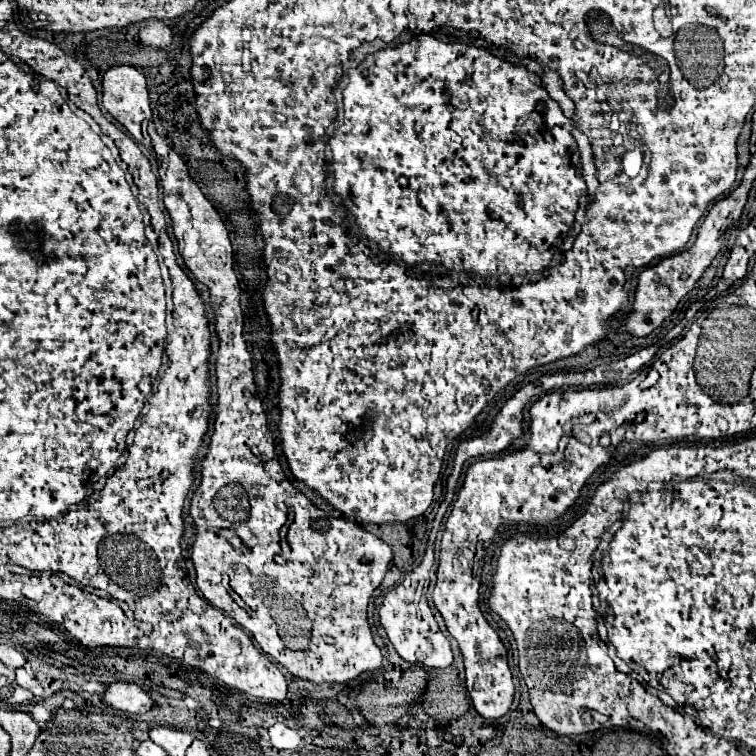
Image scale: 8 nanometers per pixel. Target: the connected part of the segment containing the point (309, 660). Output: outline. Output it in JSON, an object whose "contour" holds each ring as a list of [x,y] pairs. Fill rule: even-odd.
{"contour":[[[114,65],[114,67],[110,67],[110,69],[108,69],[108,71],[106,71],[106,73],[104,73],[104,79],[102,79],[102,89],[104,89],[104,95],[102,95],[102,105],[104,105],[104,109],[106,109],[106,111],[108,111],[108,113],[110,113],[110,115],[112,115],[112,117],[114,117],[114,119],[116,119],[116,121],[118,121],[118,123],[120,123],[120,125],[124,125],[124,127],[126,127],[126,129],[128,129],[128,131],[130,131],[130,135],[134,135],[134,139],[140,139],[140,143],[142,143],[142,145],[150,145],[150,147],[152,147],[152,149],[154,149],[154,151],[152,151],[152,155],[154,155],[154,157],[156,157],[156,161],[158,161],[158,165],[160,165],[160,167],[158,167],[158,175],[160,175],[160,181],[162,181],[162,189],[164,189],[164,205],[166,205],[166,211],[168,211],[168,213],[170,213],[170,219],[172,219],[172,224],[173,224],[173,232],[174,232],[174,237],[176,237],[176,241],[178,241],[178,245],[180,245],[180,255],[182,255],[182,259],[184,259],[184,263],[186,263],[186,267],[188,267],[188,269],[190,269],[190,271],[192,271],[192,273],[194,273],[194,277],[196,277],[196,279],[198,279],[198,281],[202,281],[202,283],[204,283],[204,285],[206,285],[206,287],[208,287],[208,289],[210,289],[210,301],[212,301],[212,307],[214,307],[214,319],[216,319],[216,333],[218,333],[218,337],[220,337],[220,353],[218,353],[218,361],[216,361],[216,375],[218,375],[218,405],[216,405],[216,421],[214,421],[214,433],[212,433],[212,439],[210,439],[210,449],[208,449],[208,453],[206,453],[206,457],[204,457],[204,461],[202,461],[202,483],[200,483],[200,487],[198,487],[198,489],[196,489],[196,491],[194,491],[194,495],[192,495],[192,505],[190,505],[190,515],[192,515],[192,519],[194,519],[194,523],[196,523],[196,541],[194,541],[194,547],[192,547],[192,563],[194,563],[194,569],[196,569],[196,585],[198,585],[198,589],[200,589],[200,591],[202,591],[202,595],[204,595],[204,597],[206,597],[206,599],[208,599],[208,601],[210,601],[210,603],[212,603],[212,605],[214,605],[214,607],[218,607],[218,609],[222,609],[222,611],[224,611],[224,613],[226,613],[226,615],[228,615],[228,617],[232,617],[232,619],[234,619],[234,621],[236,621],[236,623],[238,623],[238,625],[240,625],[240,627],[244,627],[244,629],[246,629],[246,631],[248,631],[248,633],[250,633],[250,635],[252,635],[252,637],[254,637],[254,639],[256,639],[256,643],[258,643],[258,645],[260,645],[260,649],[262,649],[262,651],[264,651],[264,653],[266,653],[266,655],[270,655],[270,657],[272,657],[272,659],[274,659],[274,661],[278,661],[278,663],[280,663],[280,665],[282,665],[282,667],[286,667],[286,669],[288,669],[288,671],[290,671],[290,673],[292,673],[292,675],[296,675],[296,677],[302,677],[302,679],[308,679],[308,681],[312,681],[312,683],[348,683],[348,681],[352,681],[352,679],[356,679],[356,677],[358,677],[358,675],[362,675],[362,673],[366,673],[366,671],[378,671],[378,669],[380,669],[380,667],[382,667],[382,651],[380,651],[380,647],[378,647],[378,645],[376,645],[376,643],[374,643],[374,637],[372,637],[372,629],[370,629],[370,623],[368,623],[368,617],[366,617],[366,609],[368,609],[368,601],[370,601],[370,597],[372,597],[372,593],[374,593],[374,591],[376,591],[376,589],[378,589],[378,585],[380,585],[380,583],[382,583],[382,579],[384,579],[384,575],[386,575],[386,571],[388,571],[388,567],[390,567],[390,563],[392,563],[392,549],[390,549],[390,545],[388,545],[388,543],[384,543],[384,541],[382,541],[382,539],[378,539],[378,537],[376,537],[376,535],[372,535],[372,533],[368,533],[368,531],[364,531],[364,529],[362,529],[362,527],[358,527],[358,525],[354,525],[354,523],[350,523],[350,521],[344,521],[344,519],[336,519],[336,517],[328,517],[328,515],[326,515],[326,513],[324,513],[324,511],[322,511],[322,509],[318,509],[318,507],[314,507],[314,505],[312,505],[312,503],[310,503],[310,501],[308,501],[308,499],[306,499],[306,497],[304,497],[304,495],[302,495],[302,493],[300,493],[300,491],[298,491],[298,489],[296,489],[296,487],[294,487],[294,485],[292,485],[292,483],[290,483],[290,481],[288,481],[288,479],[289,479],[289,480],[290,480],[290,477],[288,477],[288,475],[292,475],[292,474],[291,474],[291,471],[290,471],[290,469],[289,469],[289,467],[288,467],[288,463],[287,463],[287,460],[286,460],[286,458],[285,458],[285,456],[284,456],[284,454],[283,454],[283,452],[282,452],[282,449],[281,449],[281,447],[275,447],[275,452],[276,452],[276,453],[274,453],[274,440],[275,440],[275,442],[278,442],[278,444],[279,444],[279,443],[281,443],[281,439],[280,439],[280,434],[279,434],[279,431],[278,431],[278,435],[276,435],[276,437],[274,437],[274,439],[272,439],[272,435],[270,435],[270,431],[268,431],[268,427],[269,427],[269,430],[270,430],[270,425],[268,425],[268,423],[266,423],[266,415],[264,415],[264,409],[262,409],[262,401],[261,401],[261,399],[260,399],[260,397],[259,397],[259,396],[258,396],[258,395],[256,395],[256,383],[254,383],[254,375],[252,375],[252,359],[250,359],[250,353],[248,353],[248,349],[246,349],[246,343],[244,343],[244,339],[242,339],[242,327],[244,327],[244,317],[242,317],[242,307],[240,307],[240,285],[238,285],[238,277],[236,277],[236,273],[234,273],[234,269],[232,269],[232,243],[230,243],[230,237],[228,237],[228,229],[226,229],[226,227],[224,227],[224,221],[222,221],[222,217],[220,217],[220,214],[219,214],[219,212],[218,212],[218,211],[217,211],[217,209],[214,209],[214,207],[212,207],[212,203],[210,203],[210,201],[208,201],[208,199],[206,199],[206,197],[204,197],[204,195],[202,195],[202,193],[200,193],[200,189],[198,189],[198,187],[196,187],[196,185],[194,185],[194,181],[192,181],[192,179],[190,179],[190,175],[188,175],[188,169],[186,169],[186,165],[184,165],[184,161],[182,161],[182,159],[180,159],[180,157],[178,157],[178,155],[176,155],[176,153],[174,153],[174,151],[172,151],[172,149],[170,149],[170,145],[168,145],[168,143],[166,143],[166,141],[164,141],[164,139],[162,139],[162,137],[160,137],[160,135],[158,135],[158,133],[156,133],[156,129],[154,129],[154,125],[152,125],[152,135],[148,135],[148,125],[150,125],[150,121],[152,121],[152,111],[150,111],[150,103],[148,103],[148,89],[146,89],[146,79],[144,79],[144,75],[142,75],[142,73],[140,73],[140,71],[136,71],[136,69],[134,69],[134,67],[130,67],[130,65]],[[276,454],[277,454],[277,456],[278,456],[278,461],[279,461],[279,463],[280,463],[280,465],[281,465],[281,467],[282,467],[282,469],[283,469],[283,471],[284,471],[284,473],[285,473],[285,475],[286,475],[286,477],[287,477],[287,478],[288,478],[288,479],[280,479],[280,481],[278,481],[278,479],[274,479],[274,473],[272,473],[272,471],[274,471],[274,469],[272,469],[272,467],[274,467],[274,461],[276,461]],[[228,483],[238,483],[238,485],[242,485],[242,487],[244,487],[244,491],[246,491],[246,497],[248,497],[248,495],[250,495],[250,497],[248,497],[248,505],[250,505],[250,517],[248,517],[248,521],[242,521],[242,523],[228,523],[228,521],[226,521],[226,519],[222,519],[222,517],[220,517],[220,515],[218,515],[218,511],[216,511],[216,507],[214,507],[214,497],[216,497],[216,493],[218,493],[218,491],[220,491],[220,489],[222,489],[222,487],[224,487],[224,485],[228,485]]]}

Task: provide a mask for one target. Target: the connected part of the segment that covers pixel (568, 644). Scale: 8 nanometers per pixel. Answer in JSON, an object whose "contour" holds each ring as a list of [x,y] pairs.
{"contour":[[[569,527],[560,537],[550,539],[514,535],[502,545],[498,569],[494,575],[490,609],[496,611],[514,633],[520,655],[518,667],[528,685],[534,713],[542,725],[560,735],[588,733],[604,727],[624,727],[638,731],[640,691],[646,689],[642,683],[614,667],[608,655],[608,647],[596,631],[596,609],[592,603],[594,566],[594,545],[586,547],[586,543],[576,543],[576,533],[572,533],[572,527]]]}

